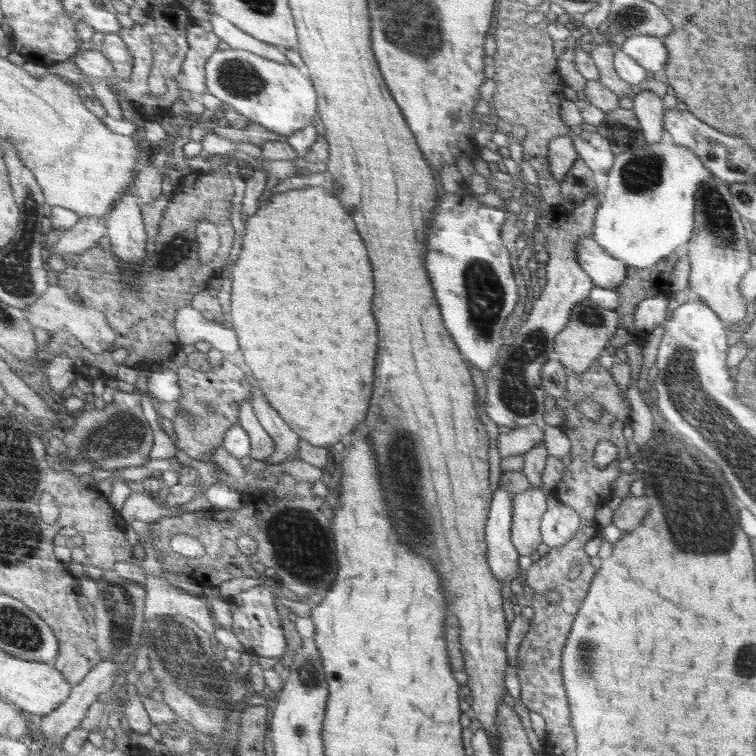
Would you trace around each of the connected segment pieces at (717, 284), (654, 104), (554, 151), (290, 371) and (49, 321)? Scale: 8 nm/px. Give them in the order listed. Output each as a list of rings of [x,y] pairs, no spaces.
[[[715,176],[710,180],[705,180],[700,184],[696,193],[696,200],[700,198],[700,206],[695,206],[695,228],[690,240],[682,251],[685,251],[690,261],[689,283],[692,297],[701,298],[707,303],[720,318],[724,319],[726,326],[734,326],[740,324],[746,316],[746,301],[741,293],[740,280],[742,276],[752,268],[750,266],[750,246],[744,238],[744,226],[748,226],[742,219],[739,211],[735,210],[732,202],[730,202],[730,186],[722,182]]]
[[[640,91],[633,96],[633,108],[648,145],[666,137],[663,128],[665,106],[663,99],[652,91]]]
[[[566,135],[553,138],[549,142],[550,173],[558,183],[564,180],[572,165],[579,160],[579,152],[574,147],[570,137]]]
[[[302,188],[288,190],[274,194],[268,201],[268,206],[260,208],[254,216],[246,222],[246,236],[242,242],[242,252],[234,264],[234,276],[232,276],[232,324],[238,334],[240,350],[244,352],[246,366],[250,368],[250,374],[256,378],[260,390],[264,392],[268,404],[278,412],[278,415],[286,422],[286,425],[301,439],[320,447],[328,447],[344,441],[350,432],[366,418],[368,402],[372,394],[372,380],[374,380],[374,358],[378,350],[378,336],[376,336],[376,320],[372,316],[372,266],[368,262],[368,254],[364,248],[362,238],[356,232],[356,226],[348,212],[342,208],[342,204],[330,196],[324,188]]]
[[[49,285],[48,290],[32,305],[26,309],[28,320],[34,326],[47,332],[66,329],[72,332],[83,344],[84,348],[93,354],[104,354],[111,350],[116,339],[114,331],[110,328],[107,318],[94,308],[82,307],[69,299],[66,291],[58,285]]]

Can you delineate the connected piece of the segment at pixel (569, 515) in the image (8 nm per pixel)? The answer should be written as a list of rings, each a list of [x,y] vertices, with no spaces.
[[[551,493],[548,496],[548,510],[540,524],[542,542],[550,548],[558,548],[566,544],[578,529],[579,516],[576,511],[566,503],[562,504]]]

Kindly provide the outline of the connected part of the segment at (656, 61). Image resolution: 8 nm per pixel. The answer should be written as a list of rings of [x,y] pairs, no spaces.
[[[647,34],[627,38],[618,50],[630,55],[638,64],[654,73],[664,70],[669,58],[664,40]]]

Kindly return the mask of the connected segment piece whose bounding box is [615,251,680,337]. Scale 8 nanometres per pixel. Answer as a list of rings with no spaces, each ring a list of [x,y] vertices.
[[[680,251],[669,254],[666,258],[659,260],[656,264],[649,266],[648,268],[636,268],[635,266],[627,267],[627,275],[624,282],[617,286],[615,291],[620,297],[620,304],[618,308],[615,308],[616,314],[620,317],[620,326],[624,328],[628,333],[628,337],[638,337],[637,328],[633,325],[633,314],[635,313],[637,304],[642,300],[656,296],[659,292],[667,293],[671,288],[670,275],[675,267],[676,261],[680,255]]]

